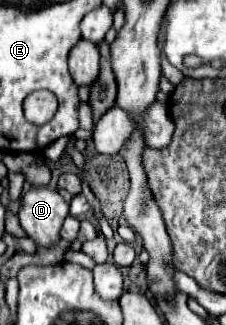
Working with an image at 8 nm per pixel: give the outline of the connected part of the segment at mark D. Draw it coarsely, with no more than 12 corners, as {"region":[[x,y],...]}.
{"region":[[39,186],[21,196],[17,216],[39,248],[61,240],[69,204]]}

